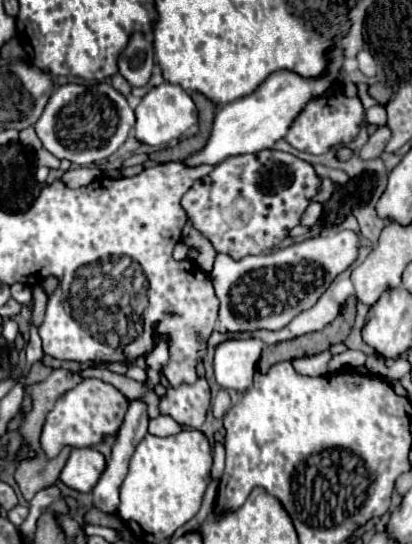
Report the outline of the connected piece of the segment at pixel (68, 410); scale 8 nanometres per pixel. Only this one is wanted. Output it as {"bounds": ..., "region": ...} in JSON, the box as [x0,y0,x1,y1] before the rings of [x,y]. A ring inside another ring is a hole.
{"bounds":[42,379,128,457],"region":[[[84,379],[78,387],[64,393],[54,409],[48,413],[42,429],[42,449],[48,457],[56,457],[64,445],[70,447],[90,447],[104,439],[104,435],[116,435],[124,413],[128,409],[128,399],[112,385],[100,379]]]}

